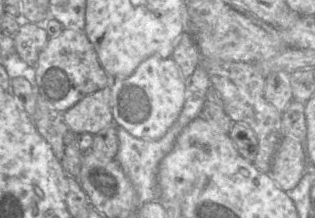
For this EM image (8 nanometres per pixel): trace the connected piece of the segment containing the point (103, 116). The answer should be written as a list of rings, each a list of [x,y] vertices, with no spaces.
[[[111,84],[85,96],[63,113],[64,120],[74,133],[96,134],[113,124]]]

